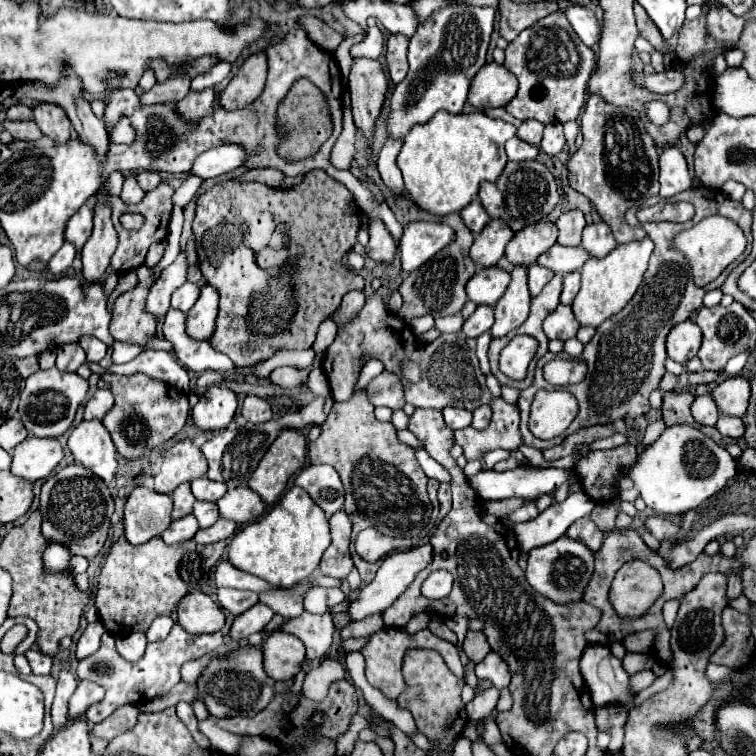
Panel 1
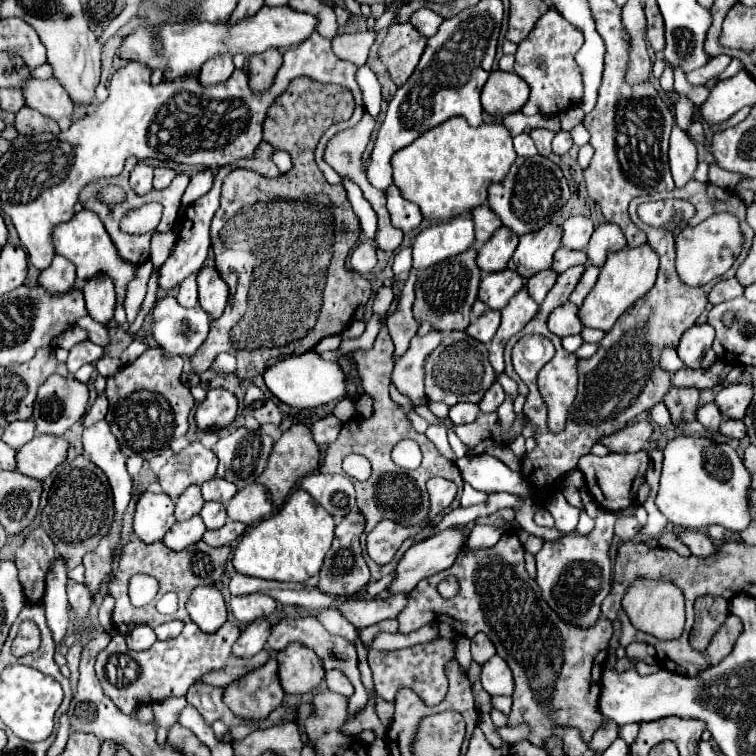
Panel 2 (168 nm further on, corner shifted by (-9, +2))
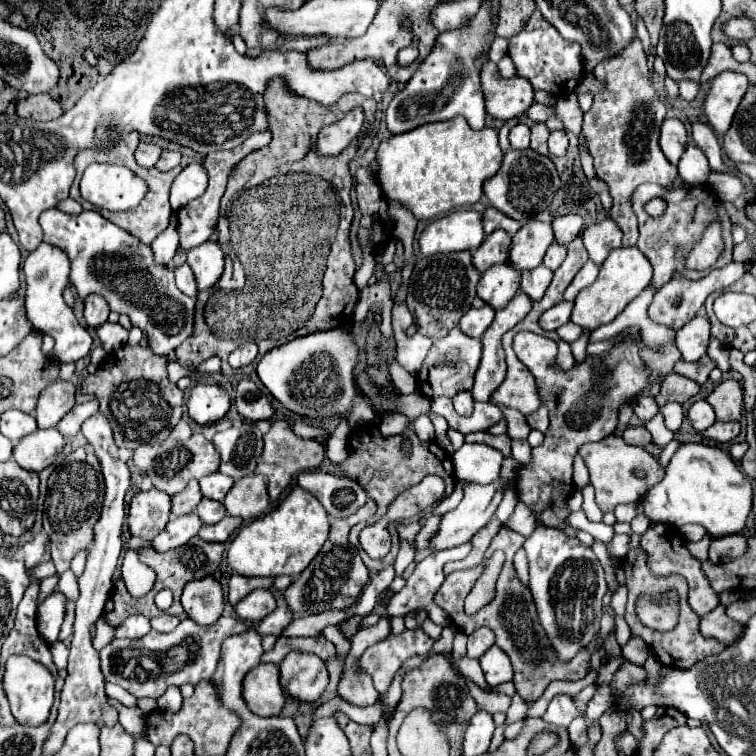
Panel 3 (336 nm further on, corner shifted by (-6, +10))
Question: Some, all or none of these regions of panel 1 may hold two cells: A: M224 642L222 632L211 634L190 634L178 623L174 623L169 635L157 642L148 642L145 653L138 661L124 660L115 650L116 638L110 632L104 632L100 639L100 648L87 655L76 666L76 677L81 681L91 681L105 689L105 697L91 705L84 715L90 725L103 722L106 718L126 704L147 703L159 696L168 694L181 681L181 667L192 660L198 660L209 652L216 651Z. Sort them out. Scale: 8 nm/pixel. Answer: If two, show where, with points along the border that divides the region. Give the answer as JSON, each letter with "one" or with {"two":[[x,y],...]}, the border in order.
{"A":"one"}

